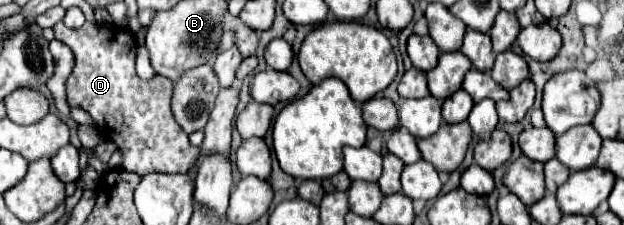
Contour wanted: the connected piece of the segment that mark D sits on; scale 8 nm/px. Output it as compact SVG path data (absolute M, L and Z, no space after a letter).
M61 21L53 27L55 39L65 43L73 55L75 55L75 67L65 83L67 87L67 101L71 105L79 105L85 109L93 121L97 131L101 133L103 139L111 139L119 145L123 151L123 167L127 171L135 171L137 175L147 175L153 171L159 173L187 173L191 163L197 159L197 147L189 143L187 133L181 131L181 127L175 123L171 115L171 89L173 81L167 77L153 77L149 83L141 81L135 73L135 35L127 29L119 29L115 25L95 25L95 23L85 23L81 29L69 29Z

